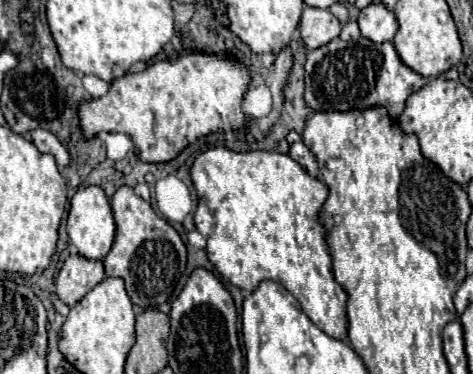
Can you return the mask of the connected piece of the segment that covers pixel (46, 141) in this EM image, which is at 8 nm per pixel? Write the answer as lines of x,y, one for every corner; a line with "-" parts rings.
34,129
34,131
30,131
28,135
30,135
32,143
36,145
36,149
38,149
40,153
52,153
52,155
56,157
56,163
58,163
60,169
62,169
64,165
68,165
70,155
68,155
66,147
58,141
58,137
56,137
54,133
50,133
50,131
46,131
46,129

